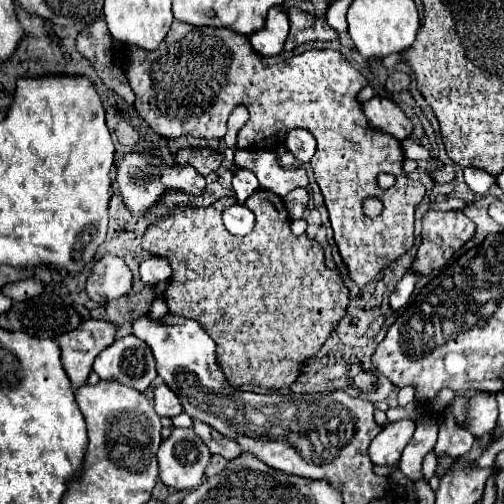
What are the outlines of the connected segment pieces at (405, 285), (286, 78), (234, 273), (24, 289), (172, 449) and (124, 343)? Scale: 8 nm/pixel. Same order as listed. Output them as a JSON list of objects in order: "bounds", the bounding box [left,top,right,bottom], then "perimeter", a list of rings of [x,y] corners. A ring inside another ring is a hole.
[{"bounds":[389,269,417,309],"perimeter":[[[409,269],[405,275],[403,275],[403,279],[397,283],[397,287],[395,287],[395,291],[391,293],[391,297],[389,297],[389,305],[391,305],[391,309],[401,309],[407,301],[409,301],[409,297],[411,297],[411,293],[413,293],[413,289],[415,289],[415,283],[417,283],[417,273],[413,273],[413,269]]]},{"bounds":[125,21,425,287],"perimeter":[[[173,21],[167,37],[155,51],[129,47],[125,75],[131,89],[135,91],[133,105],[137,113],[157,135],[167,139],[181,135],[221,139],[225,135],[227,117],[237,105],[245,105],[249,109],[249,123],[239,131],[237,149],[275,151],[283,145],[283,133],[295,127],[307,129],[317,142],[310,165],[315,173],[315,181],[323,193],[325,207],[329,211],[329,221],[335,231],[335,243],[339,247],[351,281],[355,281],[359,287],[371,283],[381,269],[385,269],[391,261],[399,259],[413,247],[413,215],[415,207],[425,197],[425,187],[419,181],[411,181],[403,175],[401,163],[405,155],[401,143],[395,137],[369,127],[363,109],[355,101],[357,93],[367,85],[367,81],[337,51],[311,49],[291,59],[285,59],[281,55],[261,57],[249,45],[249,39],[245,35],[239,35],[231,29],[193,27],[183,21]],[[381,171],[395,175],[397,181],[393,187],[381,189],[377,185],[377,177]],[[369,195],[377,197],[383,203],[383,213],[375,219],[369,219],[361,211],[361,203]]]},{"bounds":[141,189,349,387],"perimeter":[[[257,189],[245,201],[245,207],[249,207],[257,217],[255,229],[247,237],[235,237],[223,227],[221,213],[231,203],[237,203],[237,199],[223,197],[207,209],[177,209],[157,225],[149,227],[141,245],[145,251],[151,251],[169,261],[173,269],[173,283],[165,291],[169,311],[173,315],[195,319],[207,331],[207,335],[217,345],[217,363],[227,373],[231,387],[291,387],[293,381],[299,377],[301,363],[319,351],[329,333],[335,329],[337,321],[343,317],[349,291],[343,285],[339,271],[325,267],[323,247],[307,235],[295,237],[291,233],[291,219],[281,197],[265,189]],[[263,327],[277,329],[271,335],[267,335],[271,337],[267,339],[267,343],[261,343]]]},{"bounds":[3,279,45,301],"perimeter":[[[23,279],[17,283],[9,283],[3,287],[3,293],[13,301],[25,301],[45,293],[45,285],[39,279]]]},{"bounds":[157,429,211,491],"perimeter":[[[173,429],[171,437],[161,441],[157,457],[159,457],[159,479],[169,489],[189,491],[189,489],[195,489],[197,485],[201,485],[201,481],[205,477],[205,469],[211,459],[211,453],[205,447],[205,443],[199,441],[199,437],[195,435],[193,429]]]},{"bounds":[93,335,157,391],"perimeter":[[[135,335],[117,339],[113,345],[103,349],[93,365],[93,371],[101,379],[113,379],[137,391],[145,391],[157,377],[155,357],[145,341]]]}]

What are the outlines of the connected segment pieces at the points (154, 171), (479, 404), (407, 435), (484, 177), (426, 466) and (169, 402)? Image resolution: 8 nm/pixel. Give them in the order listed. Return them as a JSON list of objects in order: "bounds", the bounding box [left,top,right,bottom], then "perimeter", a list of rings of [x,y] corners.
[{"bounds":[115,151,205,215],"perimeter":[[[129,151],[123,155],[123,161],[115,167],[115,183],[121,193],[123,205],[133,215],[145,215],[151,211],[151,207],[157,205],[157,201],[167,191],[183,191],[187,195],[199,197],[205,191],[205,177],[199,175],[191,165],[167,165],[161,157],[151,153],[137,153]]]},{"bounds":[465,393,497,437],"perimeter":[[[479,393],[467,401],[467,417],[465,429],[473,437],[483,437],[493,431],[497,423],[497,401],[493,393]]]},{"bounds":[369,419,415,465],"perimeter":[[[411,419],[397,423],[387,423],[383,431],[369,445],[369,457],[375,465],[395,465],[399,463],[401,451],[411,441],[415,425]]]},{"bounds":[463,167,495,193],"perimeter":[[[467,167],[463,177],[465,177],[465,183],[467,183],[475,193],[487,193],[489,187],[495,183],[495,177],[493,177],[493,175],[489,175],[487,171],[477,169],[477,167]]]},{"bounds":[423,451,437,481],"perimeter":[[[431,451],[423,461],[423,481],[429,481],[435,475],[435,467],[437,467],[437,461],[435,461],[435,453]]]},{"bounds":[155,383,183,417],"perimeter":[[[165,383],[155,389],[155,411],[161,417],[175,417],[183,411],[177,395]]]}]

